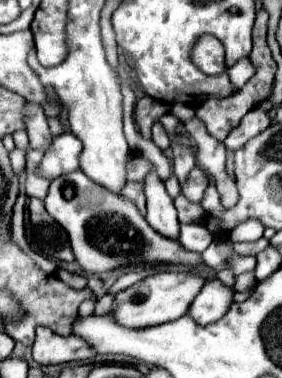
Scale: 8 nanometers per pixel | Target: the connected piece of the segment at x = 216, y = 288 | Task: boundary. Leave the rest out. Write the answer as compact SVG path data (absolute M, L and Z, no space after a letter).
M220 279L214 281L206 281L202 291L196 295L196 299L192 301L188 315L200 323L200 325L208 325L218 321L228 307L232 305L232 295L234 291L228 289Z

